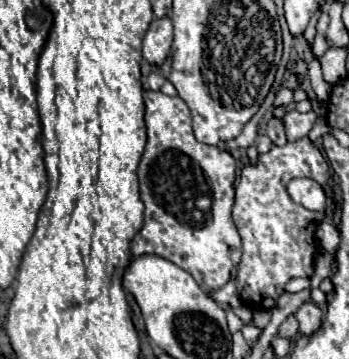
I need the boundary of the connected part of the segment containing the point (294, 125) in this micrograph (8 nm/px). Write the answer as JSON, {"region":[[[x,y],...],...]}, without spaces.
{"region":[[[319,101],[319,104],[318,112],[311,110],[309,113],[299,113],[295,109],[287,111],[287,115],[283,117],[283,123],[287,129],[287,139],[301,139],[311,131],[315,119],[327,113],[327,103]]]}

